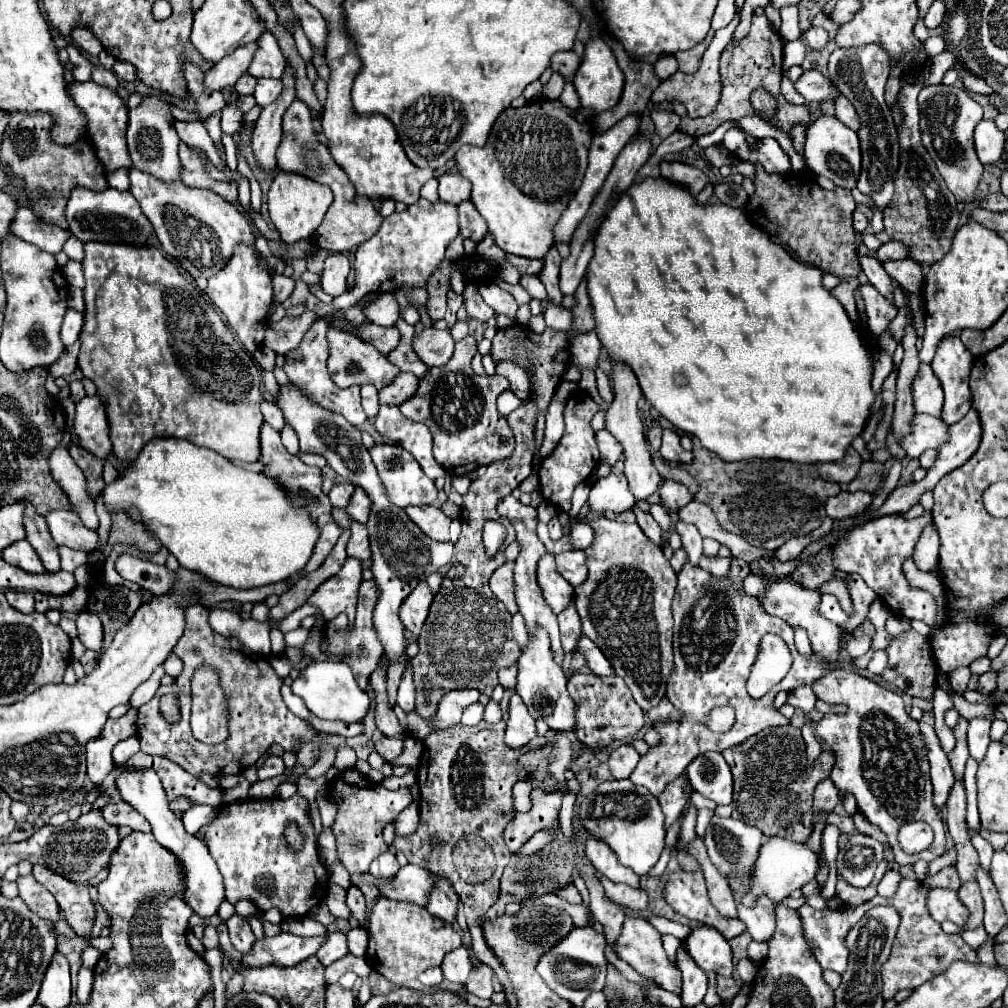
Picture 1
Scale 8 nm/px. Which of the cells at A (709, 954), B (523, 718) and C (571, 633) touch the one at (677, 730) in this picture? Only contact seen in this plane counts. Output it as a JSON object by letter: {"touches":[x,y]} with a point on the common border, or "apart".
{"A":"apart","B":"apart","C":"apart"}

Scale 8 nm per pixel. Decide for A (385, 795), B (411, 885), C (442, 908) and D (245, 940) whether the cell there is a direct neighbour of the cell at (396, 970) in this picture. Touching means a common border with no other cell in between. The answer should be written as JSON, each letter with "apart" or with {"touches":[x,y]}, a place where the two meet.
{"A":{"touches":[371,906]},"B":{"touches":[402,900]},"C":{"touches":[438,917]},"D":"apart"}

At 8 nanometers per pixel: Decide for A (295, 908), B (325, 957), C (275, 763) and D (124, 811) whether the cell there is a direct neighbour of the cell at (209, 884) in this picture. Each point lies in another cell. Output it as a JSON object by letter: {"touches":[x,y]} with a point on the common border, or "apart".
{"A":{"touches":[215,863]},"B":"apart","C":"apart","D":{"touches":[138,812]}}

